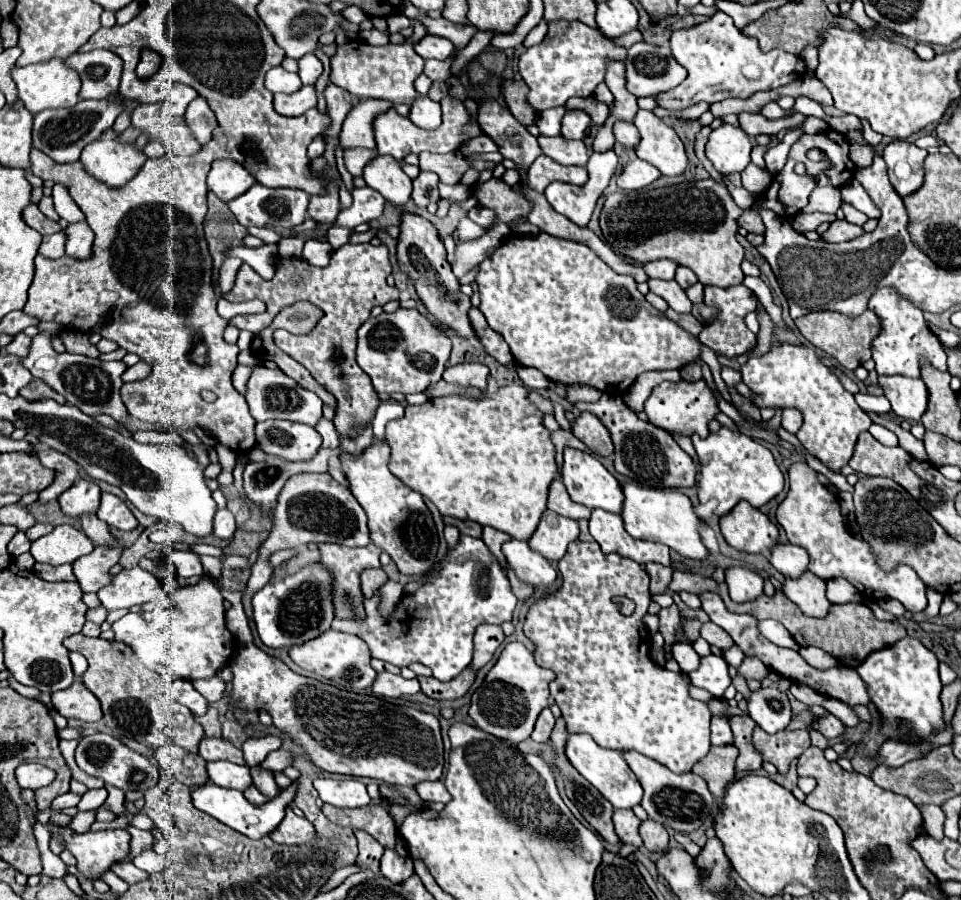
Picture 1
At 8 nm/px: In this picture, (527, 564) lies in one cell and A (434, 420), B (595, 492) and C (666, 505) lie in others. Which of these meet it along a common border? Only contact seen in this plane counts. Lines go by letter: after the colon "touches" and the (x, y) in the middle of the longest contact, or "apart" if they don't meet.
A: touches (519, 539)
B: apart
C: apart

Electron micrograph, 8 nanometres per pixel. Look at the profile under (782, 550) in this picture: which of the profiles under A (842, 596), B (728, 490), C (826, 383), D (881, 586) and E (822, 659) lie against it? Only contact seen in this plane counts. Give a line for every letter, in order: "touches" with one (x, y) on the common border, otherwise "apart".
A: apart
B: apart
C: apart
D: touches (802, 548)
E: apart

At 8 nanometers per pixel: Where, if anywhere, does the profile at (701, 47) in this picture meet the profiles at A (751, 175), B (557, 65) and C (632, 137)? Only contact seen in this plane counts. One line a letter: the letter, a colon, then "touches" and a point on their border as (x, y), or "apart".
A: apart
B: apart
C: apart

